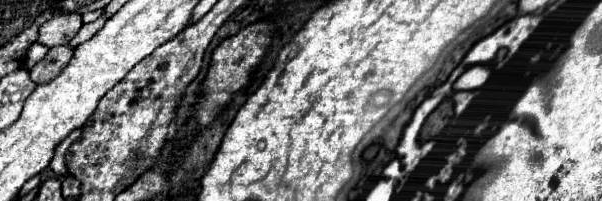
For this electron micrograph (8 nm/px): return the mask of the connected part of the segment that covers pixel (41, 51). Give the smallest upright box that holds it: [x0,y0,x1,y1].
[27,42,49,68]

